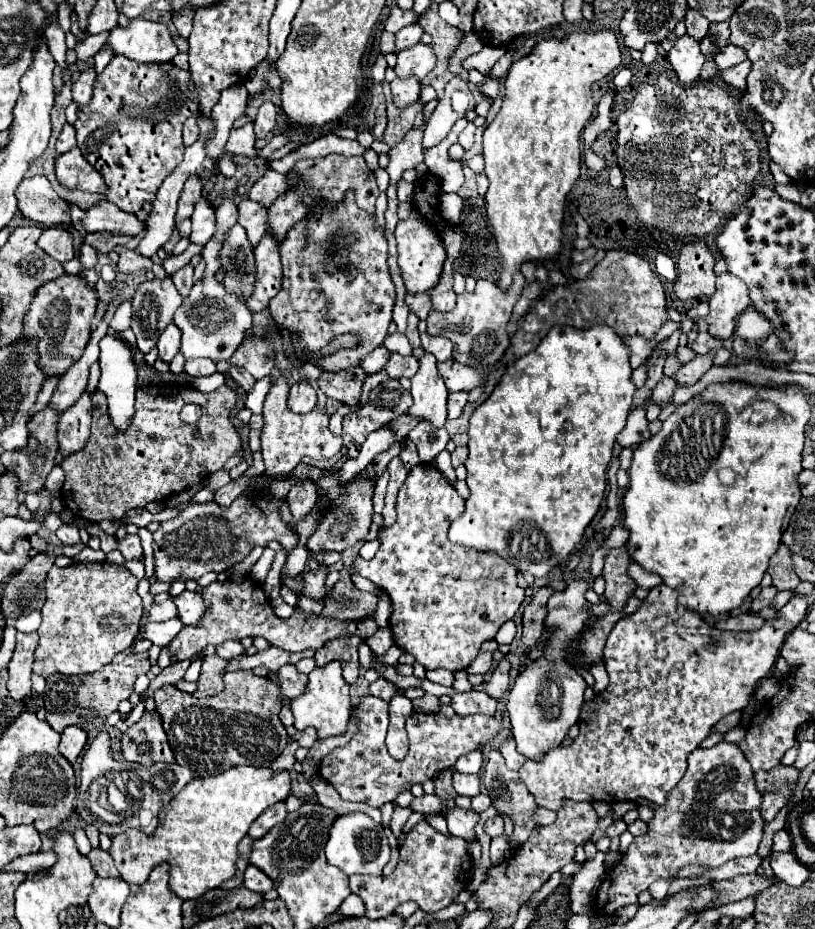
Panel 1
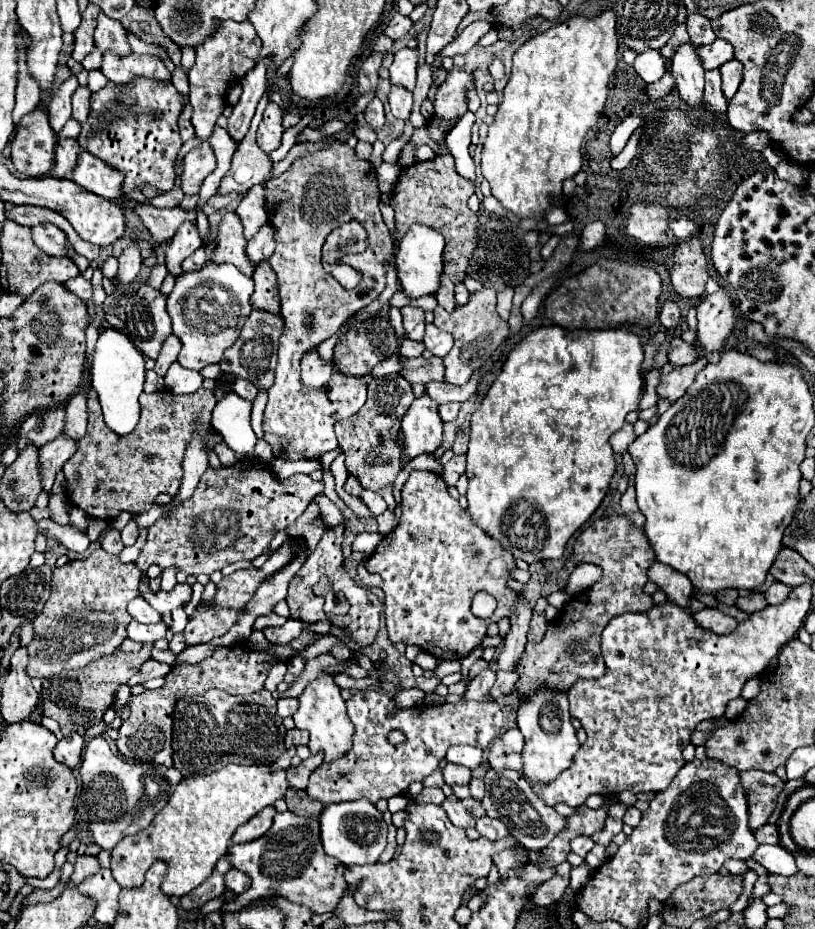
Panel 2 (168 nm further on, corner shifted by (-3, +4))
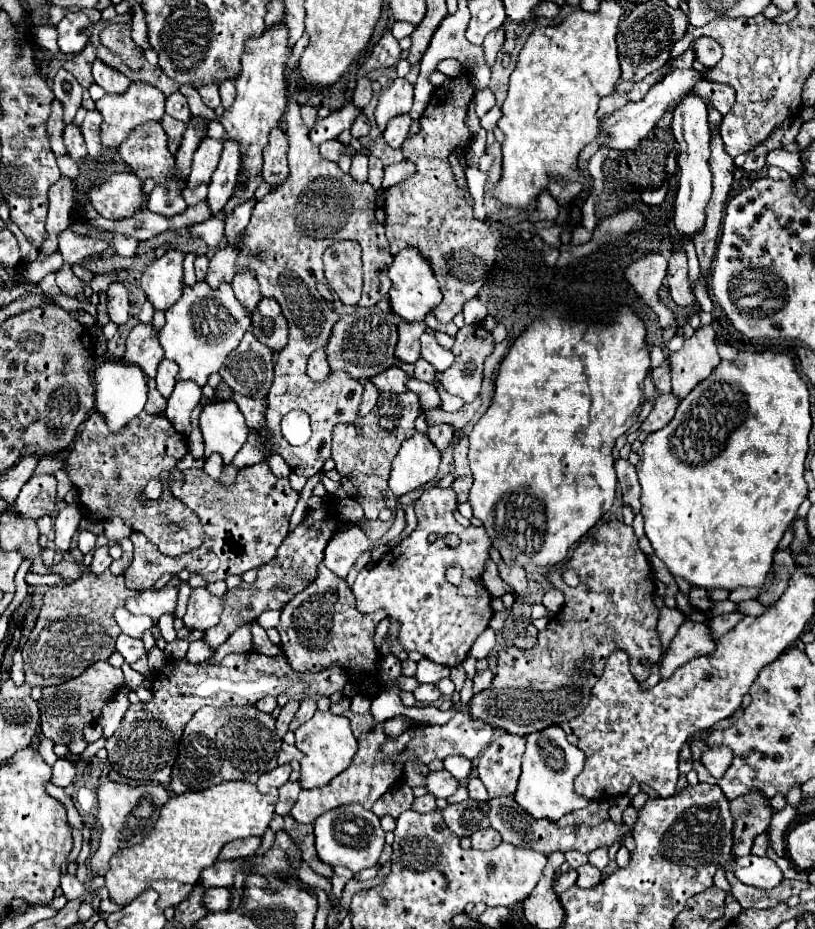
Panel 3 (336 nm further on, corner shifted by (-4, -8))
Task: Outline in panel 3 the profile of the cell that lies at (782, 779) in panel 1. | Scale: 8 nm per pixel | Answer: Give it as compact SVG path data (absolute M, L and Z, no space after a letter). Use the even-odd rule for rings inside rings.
M744 793L744 797L730 801L730 811L734 817L734 855L750 855L754 837L766 833L770 825L770 799L764 793Z

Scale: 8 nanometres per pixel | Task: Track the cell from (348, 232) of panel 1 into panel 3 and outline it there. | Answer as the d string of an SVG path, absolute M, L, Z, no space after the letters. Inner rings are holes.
M338 241L324 251L328 285L342 303L358 305L362 297L362 261L358 241Z

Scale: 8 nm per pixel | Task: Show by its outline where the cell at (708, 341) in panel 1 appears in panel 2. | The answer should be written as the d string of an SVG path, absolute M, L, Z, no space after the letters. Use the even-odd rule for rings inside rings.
M673 337L671 341L671 349L669 349L669 365L671 367L683 367L687 363L695 363L697 355L693 345L679 341L679 337Z

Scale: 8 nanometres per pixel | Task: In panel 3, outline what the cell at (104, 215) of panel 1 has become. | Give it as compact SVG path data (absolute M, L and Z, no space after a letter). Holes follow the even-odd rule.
M210 217L208 221L200 223L200 225L192 225L188 227L188 231L198 237L198 239L204 239L204 243L208 247L218 247L222 237L224 237L224 221L218 219L218 217Z

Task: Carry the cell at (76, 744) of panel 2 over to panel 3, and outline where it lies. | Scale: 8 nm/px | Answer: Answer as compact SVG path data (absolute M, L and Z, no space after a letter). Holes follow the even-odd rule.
M58 757L58 761L52 765L52 783L58 787L68 787L74 781L76 775L76 767L70 759L66 757Z

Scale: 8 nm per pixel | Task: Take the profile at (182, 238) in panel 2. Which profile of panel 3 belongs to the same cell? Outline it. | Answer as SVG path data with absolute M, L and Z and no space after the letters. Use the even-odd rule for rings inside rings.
M170 249L144 271L140 283L154 309L170 309L180 299L184 287L184 257L186 253Z

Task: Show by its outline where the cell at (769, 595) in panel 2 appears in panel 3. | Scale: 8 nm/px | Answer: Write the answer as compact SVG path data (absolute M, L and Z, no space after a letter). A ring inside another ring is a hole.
M752 599L752 601L740 601L738 611L746 613L746 615L760 615L760 613L766 611L766 607L762 603L758 603L756 599Z

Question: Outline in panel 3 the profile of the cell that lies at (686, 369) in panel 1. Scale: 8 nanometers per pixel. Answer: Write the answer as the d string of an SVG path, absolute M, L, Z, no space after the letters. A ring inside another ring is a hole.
M664 393L664 395L660 395L660 397L656 399L656 405L654 405L652 413L650 413L650 415L646 417L646 421L642 423L640 431L652 433L652 431L658 431L658 429L666 427L666 425L672 421L678 405L680 405L680 399L678 399L674 393Z

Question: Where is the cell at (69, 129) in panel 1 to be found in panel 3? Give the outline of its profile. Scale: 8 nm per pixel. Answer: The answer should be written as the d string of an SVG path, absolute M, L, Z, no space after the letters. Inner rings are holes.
M60 177L48 189L48 199L50 199L50 209L46 219L48 239L44 241L44 247L40 249L42 255L50 255L58 249L58 233L68 227L70 209L74 207L74 189L76 189L76 181L68 177Z

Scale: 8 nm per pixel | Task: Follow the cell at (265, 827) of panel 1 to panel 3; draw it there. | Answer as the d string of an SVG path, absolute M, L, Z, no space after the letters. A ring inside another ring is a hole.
M248 837L244 841L232 841L224 845L220 851L220 859L236 859L236 857L248 857L262 845L262 837Z

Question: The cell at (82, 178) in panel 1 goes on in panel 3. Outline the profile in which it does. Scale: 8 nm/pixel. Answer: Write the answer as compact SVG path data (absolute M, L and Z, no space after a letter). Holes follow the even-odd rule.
M130 171L112 173L104 183L92 185L86 197L90 205L106 219L124 219L138 211L146 201L142 183Z

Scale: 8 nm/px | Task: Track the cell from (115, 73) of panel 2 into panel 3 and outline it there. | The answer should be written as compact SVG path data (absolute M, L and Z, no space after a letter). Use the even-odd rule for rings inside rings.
M146 81L130 83L130 87L124 93L116 95L116 97L106 93L100 101L96 101L96 109L104 117L104 123L102 123L102 143L106 147L118 147L136 125L140 125L144 121L150 121L150 119L156 119L156 121L162 119L164 103L166 103L166 95L158 87L152 87Z

